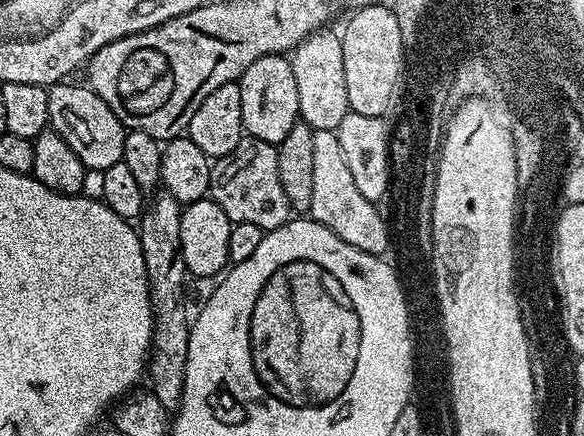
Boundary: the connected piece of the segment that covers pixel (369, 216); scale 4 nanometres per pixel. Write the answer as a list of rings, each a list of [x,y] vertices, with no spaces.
[[[332,130],[314,131],[313,146],[313,176],[312,184],[312,204],[308,214],[315,222],[324,224],[344,244],[352,244],[352,248],[360,248],[362,252],[385,255],[392,246],[392,230],[386,227],[386,222],[382,219],[379,207],[373,202],[364,200],[364,196],[356,188],[355,181],[352,180],[352,171],[348,168],[348,160],[344,160],[344,152],[340,148],[340,140],[337,133]]]

